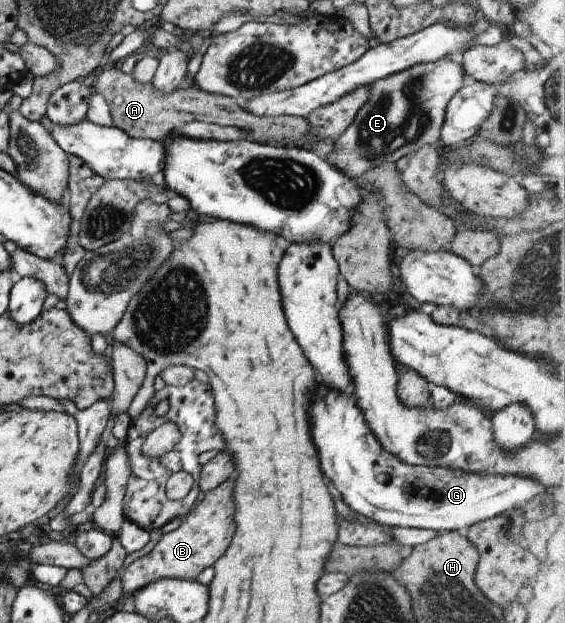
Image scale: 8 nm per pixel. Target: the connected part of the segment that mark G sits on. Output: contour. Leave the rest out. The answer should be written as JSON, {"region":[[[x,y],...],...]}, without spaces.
{"region":[[[322,383],[316,385],[316,393],[312,395],[308,417],[310,417],[312,441],[318,449],[322,471],[332,479],[334,487],[340,491],[342,501],[348,504],[354,514],[363,515],[368,521],[380,525],[434,529],[440,533],[466,529],[476,522],[492,519],[505,512],[509,513],[510,509],[519,507],[525,509],[530,503],[537,501],[538,496],[547,491],[542,484],[522,476],[475,474],[452,468],[411,466],[402,463],[396,456],[386,451],[376,439],[354,395],[345,395],[336,388],[328,389]]]}

